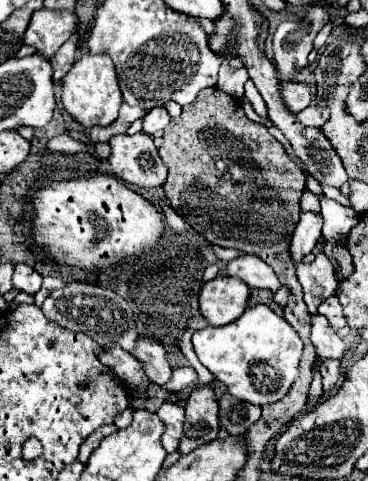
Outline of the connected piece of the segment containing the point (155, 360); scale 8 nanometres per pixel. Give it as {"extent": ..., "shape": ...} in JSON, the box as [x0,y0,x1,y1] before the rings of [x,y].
{"extent":[129,337,171,385],"shape":[[[139,337],[137,345],[129,351],[145,365],[145,375],[155,385],[165,385],[171,379],[171,367],[167,363],[167,351],[161,343],[153,341],[151,337]]]}

